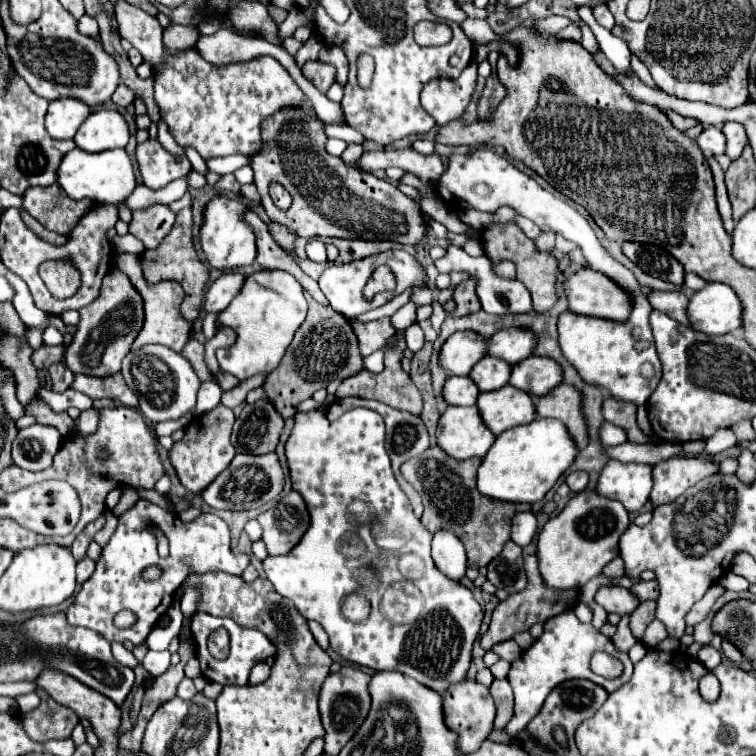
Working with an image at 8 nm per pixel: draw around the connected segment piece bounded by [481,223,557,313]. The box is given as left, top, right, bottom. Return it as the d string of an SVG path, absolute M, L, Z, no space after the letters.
M509 223L509 225L503 225L503 227L487 227L481 235L483 239L483 249L485 249L485 255L489 259L509 259L517 265L517 281L521 281L531 297L533 297L533 307L537 313L545 313L549 311L555 301L557 301L557 291L555 291L555 281L557 281L557 259L549 253L541 253L541 251L535 251L535 245L529 237L523 235L523 231Z

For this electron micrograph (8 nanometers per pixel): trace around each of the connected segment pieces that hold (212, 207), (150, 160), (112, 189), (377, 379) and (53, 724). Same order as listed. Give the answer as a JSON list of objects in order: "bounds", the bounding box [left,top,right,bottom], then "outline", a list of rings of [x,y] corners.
[{"bounds":[199,197,257,271],"outline":[[[213,197],[207,203],[207,209],[203,211],[203,225],[199,229],[199,245],[203,249],[205,261],[219,271],[225,269],[237,269],[251,265],[257,255],[255,247],[255,235],[249,225],[241,223],[241,213],[245,211],[245,205],[237,199],[227,197]]]},{"bounds":[137,141,191,189],"outline":[[[145,141],[137,145],[137,163],[143,185],[149,189],[161,189],[173,179],[185,177],[191,167],[187,157],[175,157],[167,153],[159,141]]]},{"bounds":[57,149,135,223],"outline":[[[73,149],[67,153],[57,169],[57,183],[71,199],[93,199],[99,203],[111,203],[119,207],[119,219],[129,223],[131,211],[125,209],[121,203],[123,199],[135,189],[135,173],[125,149],[111,149],[105,153],[85,153],[81,149]]]},{"bounds":[335,331,421,413],"outline":[[[399,331],[397,333],[399,337],[399,345],[395,351],[387,351],[387,359],[385,359],[385,369],[381,373],[371,373],[367,369],[359,371],[357,375],[353,377],[347,377],[341,381],[335,397],[337,399],[343,399],[343,397],[361,397],[361,399],[375,399],[375,401],[381,401],[389,407],[395,407],[399,411],[409,411],[409,413],[421,413],[421,395],[417,391],[417,387],[411,383],[409,375],[401,369],[401,363],[399,359],[403,357],[403,349],[405,349],[405,339],[403,339],[403,333]]]},{"bounds":[21,689,79,741],"outline":[[[37,689],[37,693],[41,697],[41,705],[31,713],[21,715],[25,733],[33,741],[71,737],[75,725],[79,723],[79,717],[73,711],[69,711],[67,707],[57,705],[51,697],[47,697],[47,693],[43,693],[43,689]]]}]

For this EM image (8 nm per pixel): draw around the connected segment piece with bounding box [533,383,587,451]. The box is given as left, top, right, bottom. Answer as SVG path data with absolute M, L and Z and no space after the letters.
M559 383L551 393L533 397L533 405L539 417L563 421L579 451L587 445L587 429L581 415L581 399L575 387Z

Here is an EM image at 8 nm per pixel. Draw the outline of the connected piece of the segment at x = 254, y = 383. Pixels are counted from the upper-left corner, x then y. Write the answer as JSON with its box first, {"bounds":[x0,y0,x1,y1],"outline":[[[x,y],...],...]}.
{"bounds":[221,375,265,409],"outline":[[[255,375],[255,377],[249,377],[249,379],[241,381],[241,383],[235,387],[235,391],[225,391],[225,393],[223,393],[221,403],[223,403],[225,407],[229,407],[229,409],[239,407],[239,405],[245,401],[247,393],[249,393],[251,389],[255,389],[255,387],[261,387],[263,381],[265,381],[265,375]]]}

